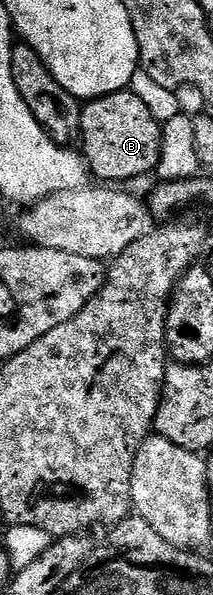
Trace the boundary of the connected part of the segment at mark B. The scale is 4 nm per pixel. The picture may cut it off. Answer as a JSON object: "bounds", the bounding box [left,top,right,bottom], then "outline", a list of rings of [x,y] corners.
{"bounds":[79,90,162,182],"outline":[[[131,90],[115,92],[109,96],[100,96],[97,100],[89,100],[80,109],[79,139],[84,140],[83,155],[93,173],[100,172],[101,181],[120,182],[116,180],[132,180],[135,176],[155,173],[156,165],[160,162],[162,147],[162,124],[146,110],[142,98],[138,98]]]}

